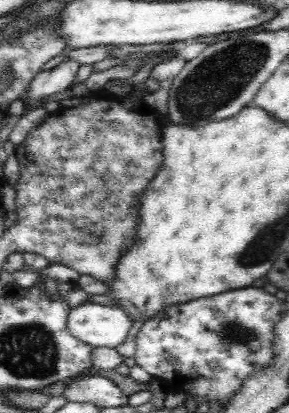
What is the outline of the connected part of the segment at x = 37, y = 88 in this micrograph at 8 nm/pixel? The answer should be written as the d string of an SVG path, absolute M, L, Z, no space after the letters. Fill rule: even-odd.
M65 59L52 69L36 73L25 93L28 98L23 101L25 103L39 101L39 99L45 99L55 93L73 88L72 81L80 66L78 60Z

